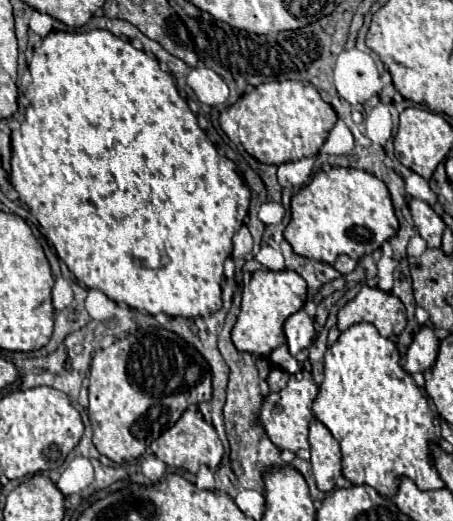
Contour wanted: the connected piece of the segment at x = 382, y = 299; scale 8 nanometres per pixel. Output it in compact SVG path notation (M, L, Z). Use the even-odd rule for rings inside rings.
M364 285L360 293L348 301L338 313L338 329L346 331L356 323L372 323L384 337L400 335L406 327L404 303L378 287Z

